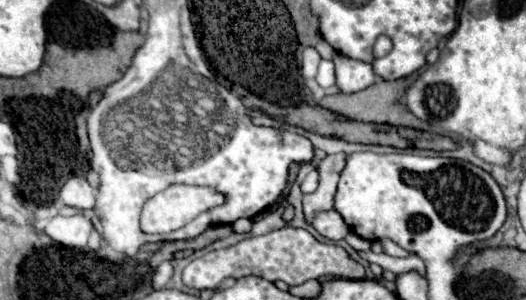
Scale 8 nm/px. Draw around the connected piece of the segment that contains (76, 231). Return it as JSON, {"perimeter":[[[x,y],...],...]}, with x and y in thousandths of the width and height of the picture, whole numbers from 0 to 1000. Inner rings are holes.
{"perimeter":[[[106,717],[84,763],[103,803],[125,823],[163,823],[171,777],[179,770],[179,737],[171,717]]]}

